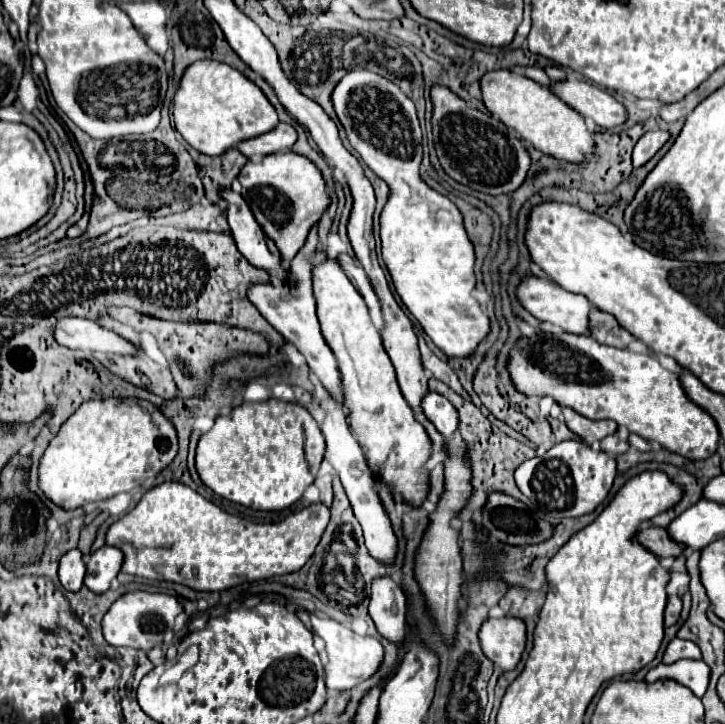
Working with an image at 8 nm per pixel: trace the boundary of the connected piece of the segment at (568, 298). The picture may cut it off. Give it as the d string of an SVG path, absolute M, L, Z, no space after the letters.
M524 275L520 285L516 287L516 299L518 303L530 311L538 321L548 321L564 331L570 331L570 333L586 333L588 331L588 311L590 311L590 301L584 297L584 295L576 295L576 293L570 293L566 289L562 289L560 285L548 281L548 279L542 279L542 277L536 277L536 275Z

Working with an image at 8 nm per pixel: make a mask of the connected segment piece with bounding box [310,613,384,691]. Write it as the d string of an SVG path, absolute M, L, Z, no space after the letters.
M314 613L310 617L312 617L314 633L318 633L326 643L326 653L328 653L328 659L330 659L328 665L326 665L326 687L328 689L350 691L352 687L366 681L368 677L372 677L380 669L380 663L384 659L384 647L378 639L360 637L360 635L356 635L354 631L350 631L348 627L340 625L334 619L318 617Z

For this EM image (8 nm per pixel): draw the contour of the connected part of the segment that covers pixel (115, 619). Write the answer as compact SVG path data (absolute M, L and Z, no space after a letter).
M130 591L118 597L112 607L106 611L102 619L104 639L114 647L132 647L150 651L156 645L162 645L166 639L166 633L172 631L176 615L180 615L184 609L178 603L174 595L168 593L148 593L148 591Z

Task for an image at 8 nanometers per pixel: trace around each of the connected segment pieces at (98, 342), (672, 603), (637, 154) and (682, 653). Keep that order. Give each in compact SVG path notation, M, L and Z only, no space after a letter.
M82 319L82 327L54 327L54 339L58 345L64 345L68 349L80 349L80 351L94 351L94 353L134 353L134 345L120 337L118 333L112 333L110 329L102 329L90 319Z
M670 595L668 597L668 605L666 605L666 611L664 611L664 617L666 617L666 627L674 625L680 617L680 611L682 611L682 601L678 595Z
M648 131L642 135L642 139L638 139L636 147L634 147L634 153L632 153L632 163L634 163L634 169L642 167L666 141L670 139L670 133L668 131Z
M672 639L662 661L664 663L674 663L678 659L701 659L700 648L695 643L684 641L684 639Z

